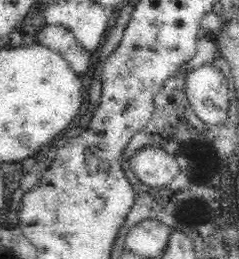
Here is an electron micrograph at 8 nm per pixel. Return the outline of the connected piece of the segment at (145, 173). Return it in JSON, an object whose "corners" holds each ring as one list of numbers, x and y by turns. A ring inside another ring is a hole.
{"corners":[[146,145,138,149,128,164,140,181,150,186,165,185,180,170,177,161,160,146]]}

